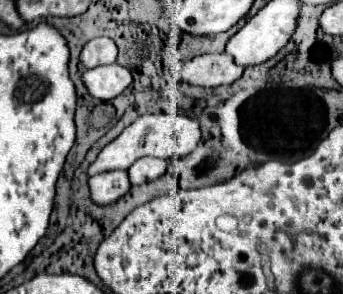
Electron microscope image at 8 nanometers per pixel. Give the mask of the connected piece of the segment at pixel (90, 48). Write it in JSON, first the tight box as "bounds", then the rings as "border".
{"bounds":[80,37,118,69],"border":[[[96,37],[84,45],[84,49],[80,53],[80,63],[84,65],[84,69],[94,69],[98,65],[114,63],[116,55],[118,55],[118,49],[112,39]]]}

